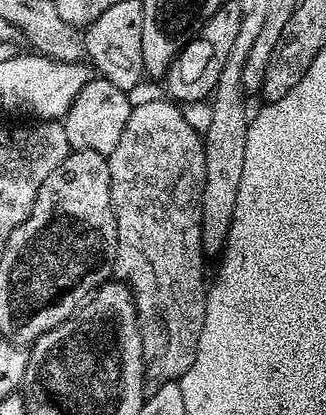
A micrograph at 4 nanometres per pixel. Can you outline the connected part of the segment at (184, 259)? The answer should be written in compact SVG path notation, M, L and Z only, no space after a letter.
M168 98L149 99L146 103L138 102L133 108L131 117L127 117L127 129L123 129L123 137L119 137L119 145L107 157L111 169L111 201L117 222L117 261L115 271L133 292L133 304L137 310L137 324L141 326L141 340L143 341L143 361L145 362L145 381L149 385L160 385L180 380L181 376L191 369L191 361L195 361L195 353L199 345L199 333L203 329L205 316L205 297L207 282L205 283L205 262L207 256L201 249L201 202L203 201L203 185L205 184L205 140L200 130L189 124L189 119L181 111L176 102Z

